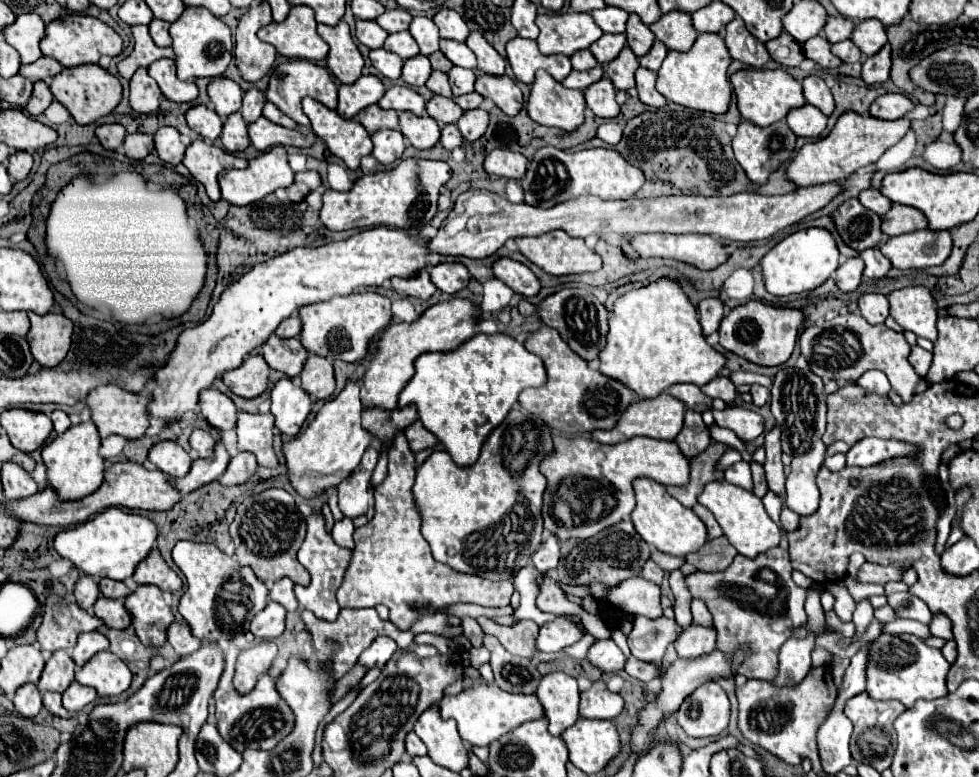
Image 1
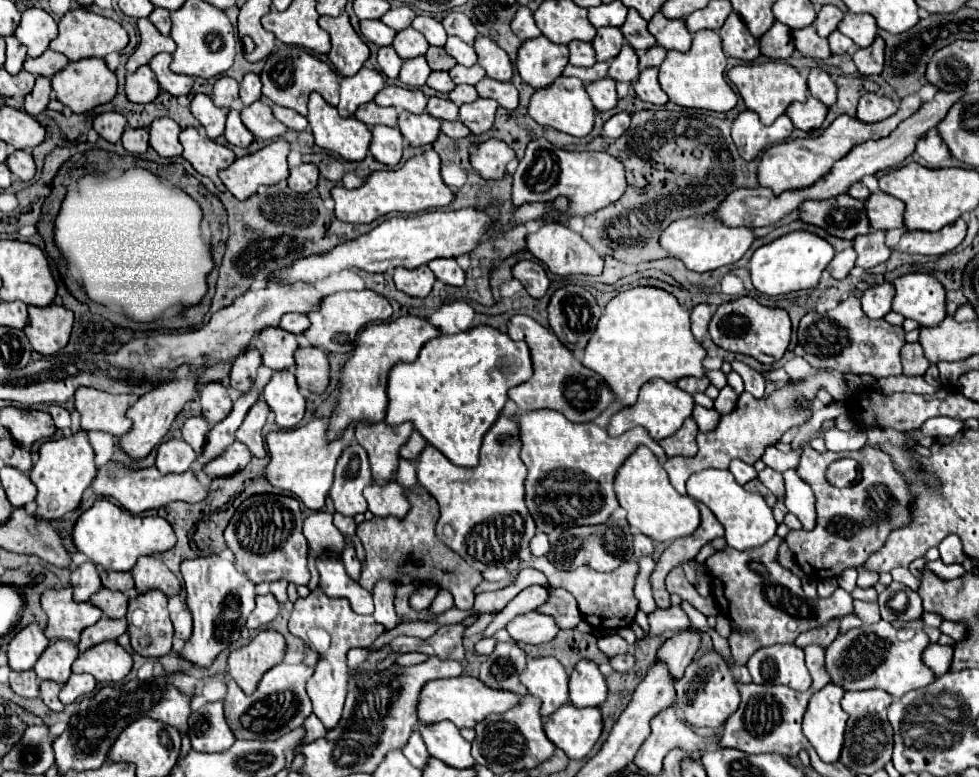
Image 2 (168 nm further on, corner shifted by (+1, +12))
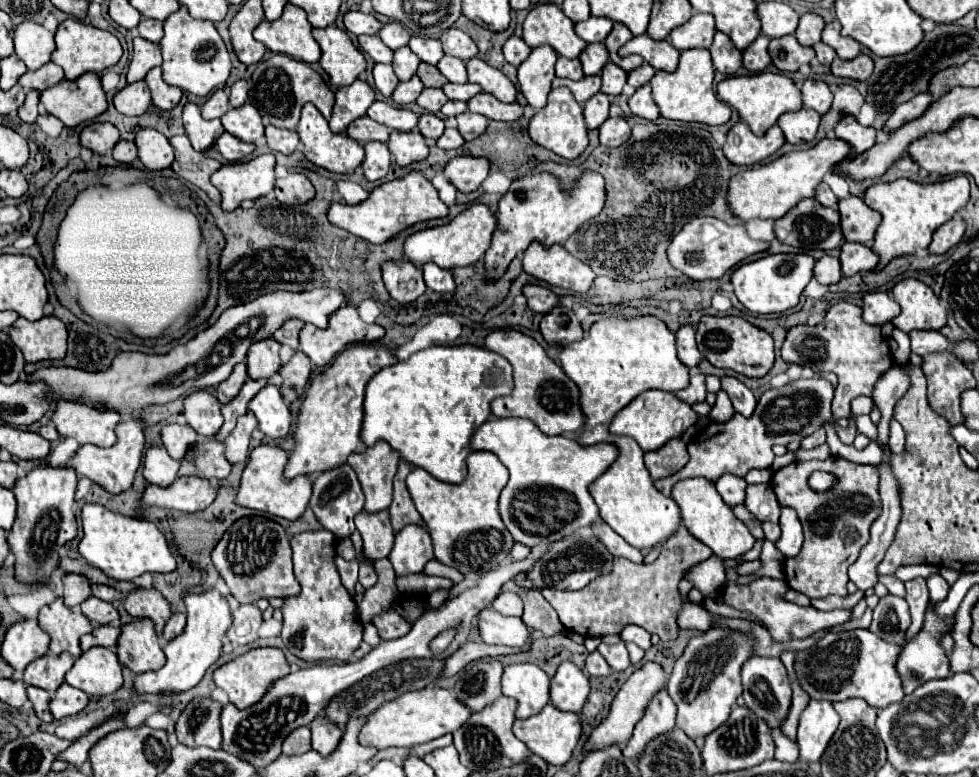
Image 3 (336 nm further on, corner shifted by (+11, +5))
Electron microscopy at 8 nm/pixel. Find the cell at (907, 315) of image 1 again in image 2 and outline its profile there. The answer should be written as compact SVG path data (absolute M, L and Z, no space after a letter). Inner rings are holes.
M908 273L908 275L898 277L894 281L894 287L896 287L896 297L894 297L892 309L904 315L906 319L914 319L922 327L930 327L930 325L938 325L948 315L946 313L946 289L936 277L928 273Z

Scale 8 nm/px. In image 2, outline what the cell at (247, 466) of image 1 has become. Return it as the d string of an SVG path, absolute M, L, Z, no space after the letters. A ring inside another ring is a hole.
M234 441L222 455L208 461L202 467L202 471L212 479L214 477L228 477L228 475L242 471L250 463L250 459L252 459L252 455L246 449L246 445L242 445L240 441Z

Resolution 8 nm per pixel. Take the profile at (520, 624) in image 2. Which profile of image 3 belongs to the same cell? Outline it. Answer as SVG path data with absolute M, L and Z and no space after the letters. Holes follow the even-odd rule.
M482 610L476 618L480 636L486 644L502 644L522 648L530 638L530 628L524 624L522 618L516 616L502 616L494 610Z

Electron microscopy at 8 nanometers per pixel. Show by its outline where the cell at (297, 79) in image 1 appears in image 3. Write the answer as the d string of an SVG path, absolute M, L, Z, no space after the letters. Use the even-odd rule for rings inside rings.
M272 54L268 60L262 60L256 64L256 70L252 72L252 90L248 100L252 106L258 108L258 112L264 118L264 124L274 124L278 128L294 130L300 120L300 110L306 102L312 102L324 118L330 118L332 106L334 106L334 92L328 88L328 84L322 80L318 72L314 72L308 64L288 58L286 54Z

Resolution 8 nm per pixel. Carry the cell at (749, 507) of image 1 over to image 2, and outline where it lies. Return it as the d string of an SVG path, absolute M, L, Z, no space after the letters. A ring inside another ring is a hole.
M706 469L702 473L694 473L686 481L688 495L700 503L704 503L714 517L722 523L726 535L726 543L732 549L744 551L750 547L760 547L766 541L770 541L776 535L776 521L772 517L772 509L766 505L764 497L760 493L748 493L744 487L740 487L730 471L720 471L720 469Z

